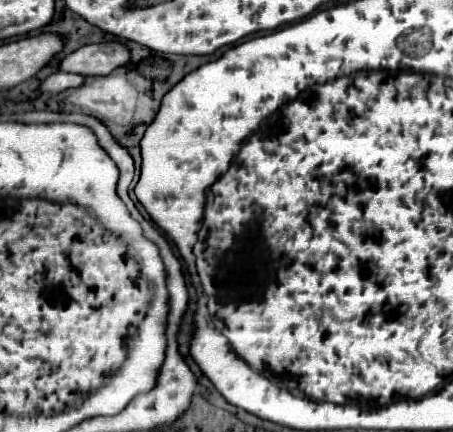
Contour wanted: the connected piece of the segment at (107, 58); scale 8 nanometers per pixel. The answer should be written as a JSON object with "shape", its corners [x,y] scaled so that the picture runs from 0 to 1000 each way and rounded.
{"shape":[[[214,100],[188,104],[130,146],[130,164],[170,169],[170,174],[241,174],[249,160],[267,155],[285,137],[285,113],[272,100]]]}

